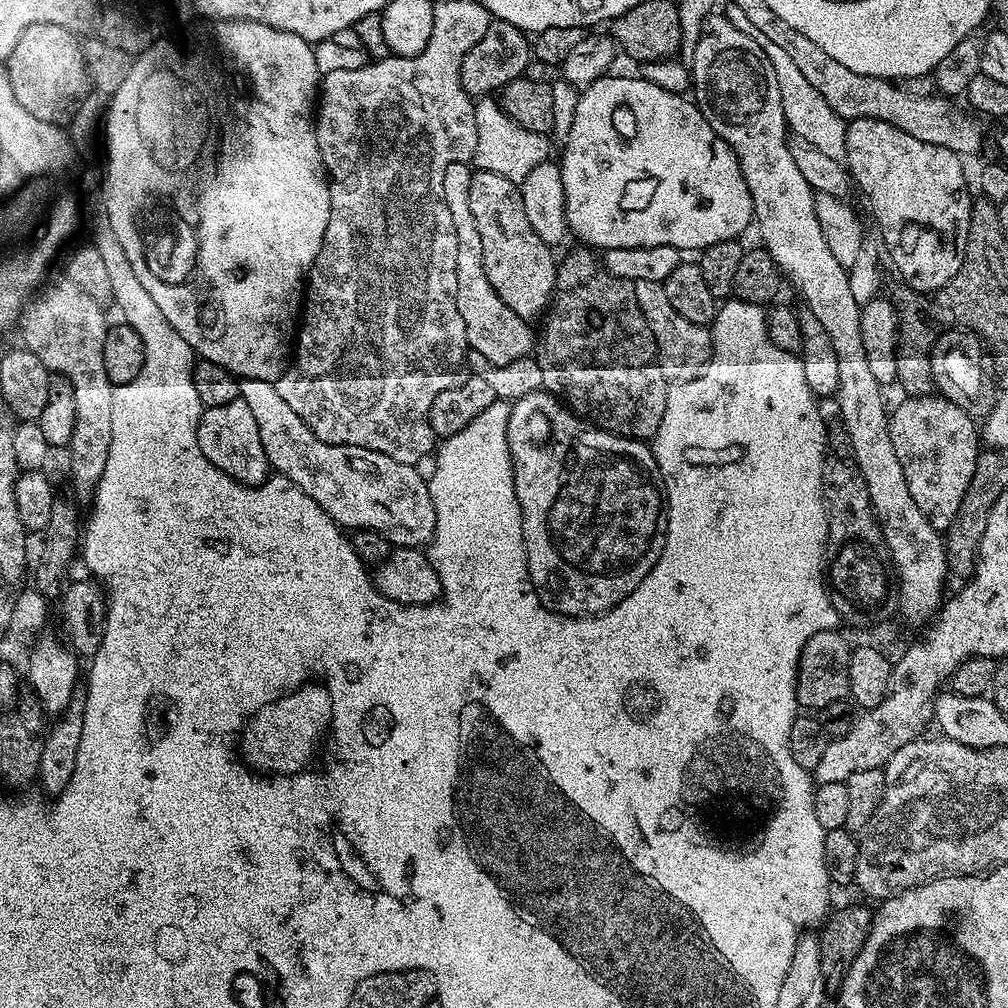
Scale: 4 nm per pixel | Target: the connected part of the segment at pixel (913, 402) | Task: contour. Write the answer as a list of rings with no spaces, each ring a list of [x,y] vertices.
[[[929,394],[908,396],[897,408],[893,407],[888,418],[888,429],[890,442],[894,442],[894,450],[898,454],[898,462],[902,462],[910,494],[914,497],[914,502],[918,502],[918,510],[926,514],[926,518],[935,528],[946,530],[954,522],[962,506],[962,498],[966,498],[970,478],[974,478],[976,459],[982,451],[982,436],[978,431],[977,421],[966,410],[954,406],[954,402],[946,397]]]

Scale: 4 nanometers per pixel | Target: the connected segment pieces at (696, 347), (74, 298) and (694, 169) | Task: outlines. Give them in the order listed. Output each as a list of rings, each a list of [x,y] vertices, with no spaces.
[[[635,281],[638,306],[642,306],[642,314],[646,318],[646,326],[650,326],[650,334],[654,334],[656,357],[660,359],[662,374],[670,382],[683,382],[699,376],[708,365],[712,356],[712,334],[703,324],[689,322],[682,318],[670,306],[670,298],[666,298],[666,290],[661,282]]]
[[[64,278],[50,285],[40,298],[35,297],[24,310],[20,327],[22,326],[23,345],[44,366],[49,373],[70,378],[70,386],[74,386],[74,402],[78,402],[78,418],[74,422],[74,438],[67,453],[68,464],[72,467],[72,476],[80,488],[95,489],[97,482],[102,478],[108,461],[110,450],[110,405],[114,385],[106,374],[103,363],[103,347],[106,342],[110,324],[101,308],[101,303],[90,295],[80,284],[74,283],[70,278]]]
[[[607,74],[601,76],[599,80],[593,82],[593,84],[584,88],[579,93],[580,101],[578,102],[577,109],[574,113],[574,124],[570,128],[570,134],[567,139],[563,141],[564,146],[564,158],[559,159],[560,173],[562,174],[562,186],[564,187],[564,193],[566,194],[566,218],[568,219],[568,226],[573,237],[577,236],[577,241],[583,242],[585,245],[591,246],[596,250],[607,250],[610,248],[645,248],[646,246],[674,246],[681,250],[687,250],[687,248],[696,248],[695,250],[703,250],[714,246],[718,242],[726,242],[727,240],[735,240],[743,237],[743,232],[747,230],[748,224],[753,223],[754,217],[752,214],[752,195],[750,190],[746,186],[746,178],[742,178],[742,170],[740,169],[740,163],[738,158],[734,154],[734,150],[728,143],[723,140],[716,131],[710,126],[710,122],[706,122],[706,118],[701,114],[700,109],[696,107],[695,103],[687,95],[671,93],[670,90],[664,90],[661,86],[656,85],[654,82],[650,82],[643,78],[636,78],[631,80],[628,76],[614,76],[614,74]]]

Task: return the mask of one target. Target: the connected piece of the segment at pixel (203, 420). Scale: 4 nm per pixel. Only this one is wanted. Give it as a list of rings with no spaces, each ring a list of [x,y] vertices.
[[[242,399],[230,402],[226,406],[214,406],[213,408],[204,408],[200,413],[200,421],[198,422],[198,446],[202,450],[202,454],[206,454],[206,458],[214,466],[218,466],[218,470],[222,470],[232,480],[237,480],[239,484],[263,484],[270,475],[270,465],[268,455],[262,446],[262,434],[258,432],[258,422],[254,420],[254,413],[250,410],[250,406],[246,406],[246,402]]]

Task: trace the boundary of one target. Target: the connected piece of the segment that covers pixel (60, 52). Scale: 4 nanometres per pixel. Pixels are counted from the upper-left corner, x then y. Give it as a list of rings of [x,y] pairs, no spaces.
[[[35,24],[24,28],[6,57],[10,90],[14,90],[18,106],[34,114],[34,118],[42,118],[51,124],[63,121],[63,116],[67,117],[86,96],[80,45],[81,41],[61,24]]]

